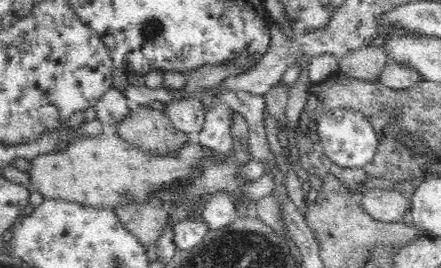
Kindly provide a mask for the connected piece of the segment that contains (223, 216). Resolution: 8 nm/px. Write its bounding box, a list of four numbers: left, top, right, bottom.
[199,192,238,230]

